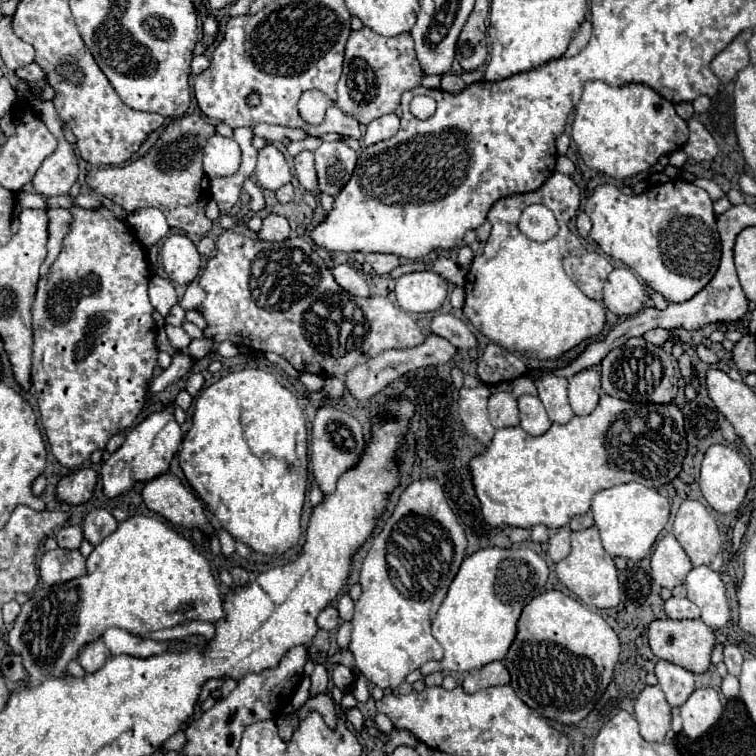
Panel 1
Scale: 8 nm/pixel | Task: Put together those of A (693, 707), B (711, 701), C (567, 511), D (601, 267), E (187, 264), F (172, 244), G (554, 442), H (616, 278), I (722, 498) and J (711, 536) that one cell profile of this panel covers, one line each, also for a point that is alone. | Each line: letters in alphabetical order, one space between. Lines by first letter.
A B
C G
D
E F
H
I
J

